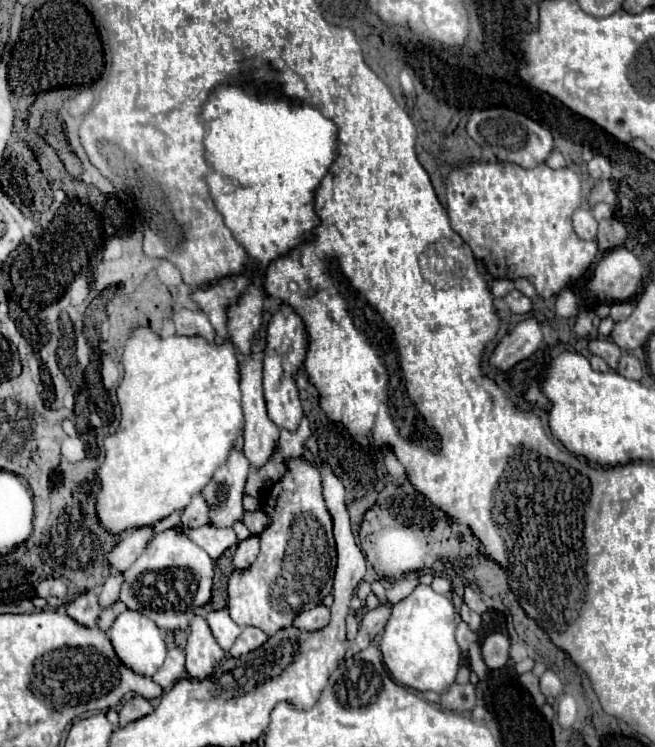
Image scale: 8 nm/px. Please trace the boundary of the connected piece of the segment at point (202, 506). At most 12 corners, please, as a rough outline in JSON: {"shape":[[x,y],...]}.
{"shape":[[202,496],[184,508],[180,522],[188,528],[206,526]]}

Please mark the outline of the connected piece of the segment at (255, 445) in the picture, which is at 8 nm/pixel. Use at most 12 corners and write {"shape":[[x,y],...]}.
{"shape":[[262,340],[240,356],[244,456],[262,468],[280,428],[262,394]]}

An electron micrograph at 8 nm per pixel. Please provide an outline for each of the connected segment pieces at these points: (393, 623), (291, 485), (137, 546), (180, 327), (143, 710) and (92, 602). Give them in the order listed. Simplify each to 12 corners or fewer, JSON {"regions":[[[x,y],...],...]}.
{"regions":[[[418,584],[380,650],[398,684],[444,692],[462,652],[448,596]],[[312,462],[262,498],[258,558],[228,612],[268,636],[332,590],[336,548]],[[152,526],[124,532],[108,564],[126,570],[146,550]],[[196,310],[174,314],[176,334],[206,336],[214,342],[216,332],[206,314]],[[142,696],[122,704],[118,712],[120,724],[148,716],[152,704]],[[80,594],[66,614],[86,628],[96,628],[98,596]]]}

